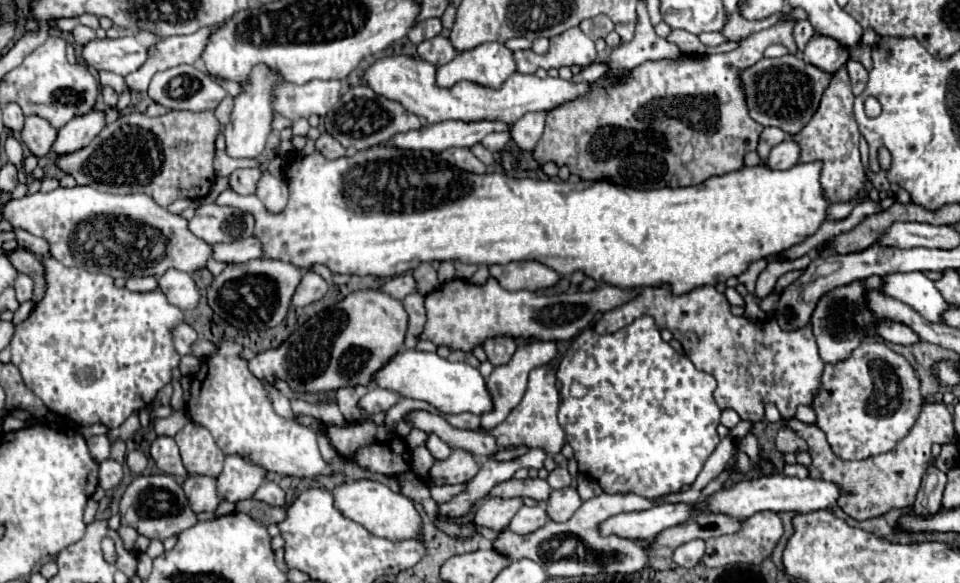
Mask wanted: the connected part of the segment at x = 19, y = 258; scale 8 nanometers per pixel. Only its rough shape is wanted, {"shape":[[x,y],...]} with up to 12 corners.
{"shape":[[24,248],[8,254],[18,272],[34,278],[32,302],[44,296],[40,258]]}

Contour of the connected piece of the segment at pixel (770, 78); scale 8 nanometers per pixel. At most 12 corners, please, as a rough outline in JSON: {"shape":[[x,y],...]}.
{"shape":[[790,54],[740,76],[750,116],[796,134],[830,74]]}

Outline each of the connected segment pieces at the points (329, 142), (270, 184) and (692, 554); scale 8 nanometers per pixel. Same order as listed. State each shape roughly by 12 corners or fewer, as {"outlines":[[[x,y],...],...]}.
{"outlines":[[[330,134],[316,140],[316,150],[328,160],[346,156],[344,148]],[[262,172],[256,196],[270,212],[288,202],[284,178]],[[690,540],[674,550],[678,566],[696,566],[704,540]]]}

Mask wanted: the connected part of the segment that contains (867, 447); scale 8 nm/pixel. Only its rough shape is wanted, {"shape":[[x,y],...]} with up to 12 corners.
{"shape":[[862,342],[826,364],[816,426],[836,456],[892,450],[924,400],[908,360]]}

